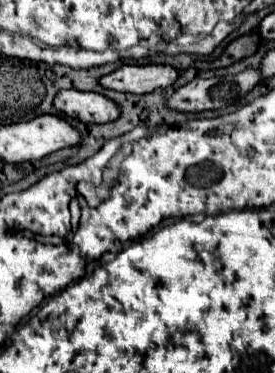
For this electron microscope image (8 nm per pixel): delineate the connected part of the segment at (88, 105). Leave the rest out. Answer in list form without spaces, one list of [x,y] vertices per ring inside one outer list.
[[[75,89],[61,91],[55,99],[55,107],[67,117],[77,117],[83,123],[109,123],[119,119],[121,107],[99,93],[83,93]]]

